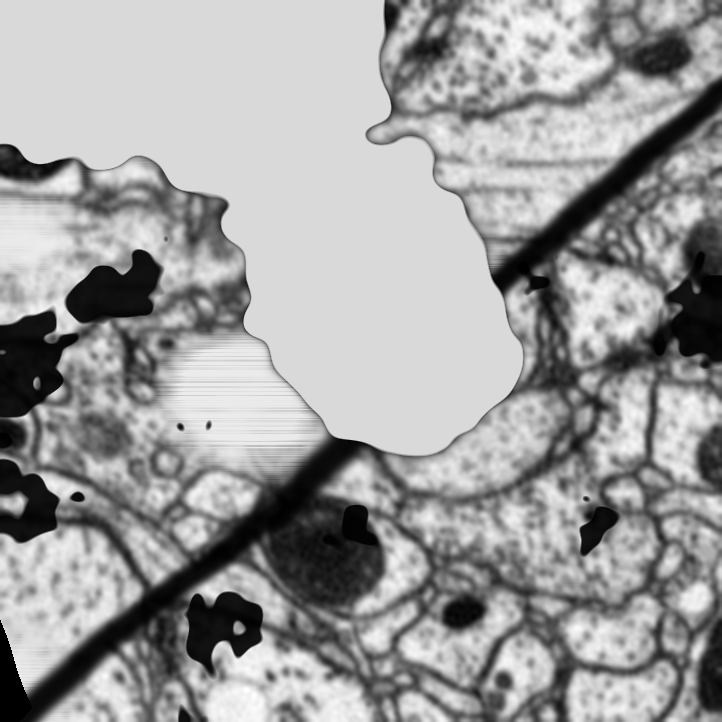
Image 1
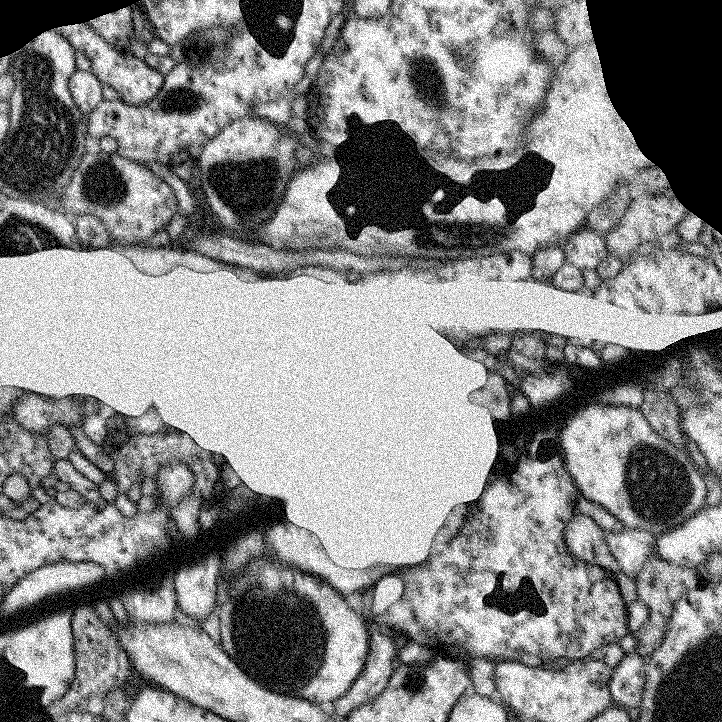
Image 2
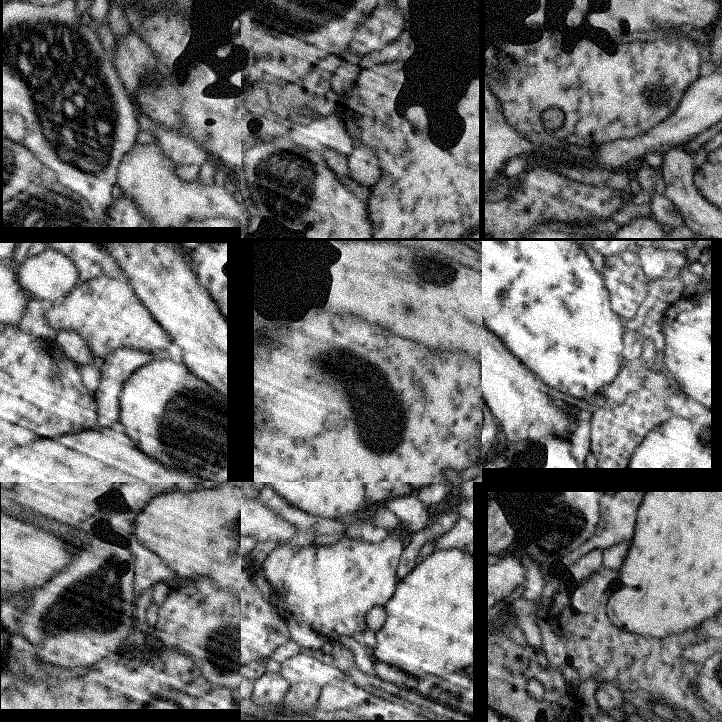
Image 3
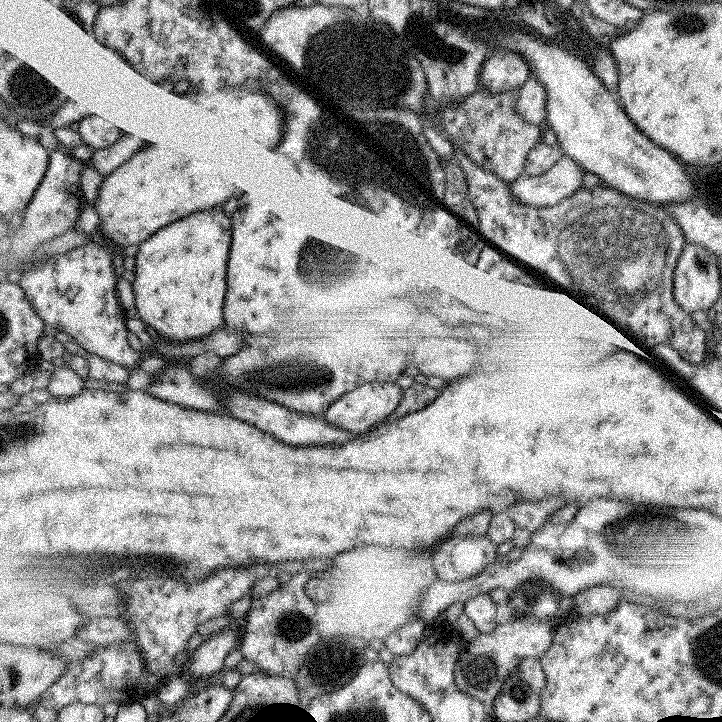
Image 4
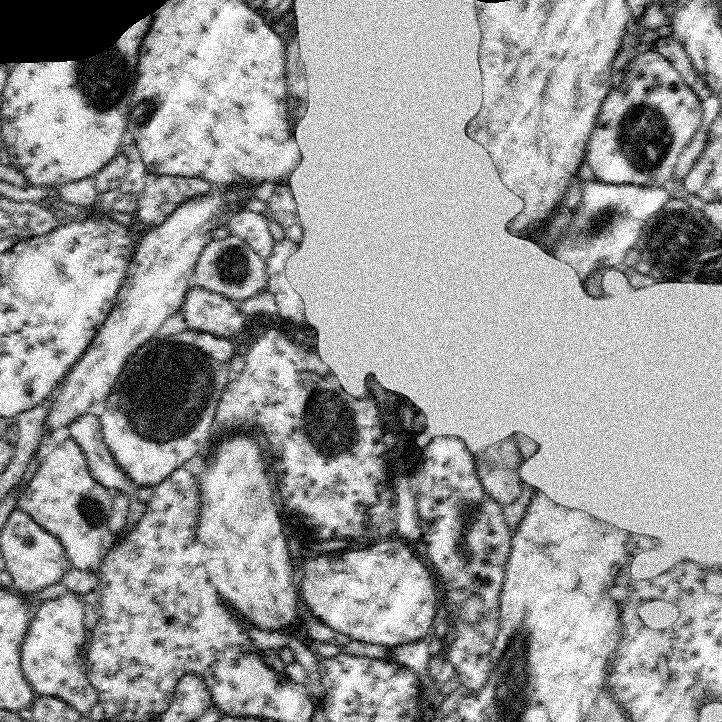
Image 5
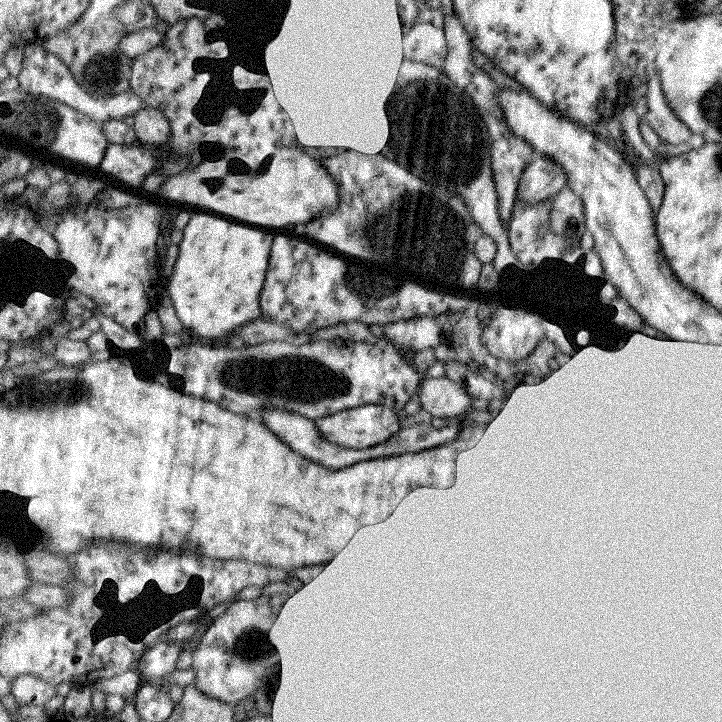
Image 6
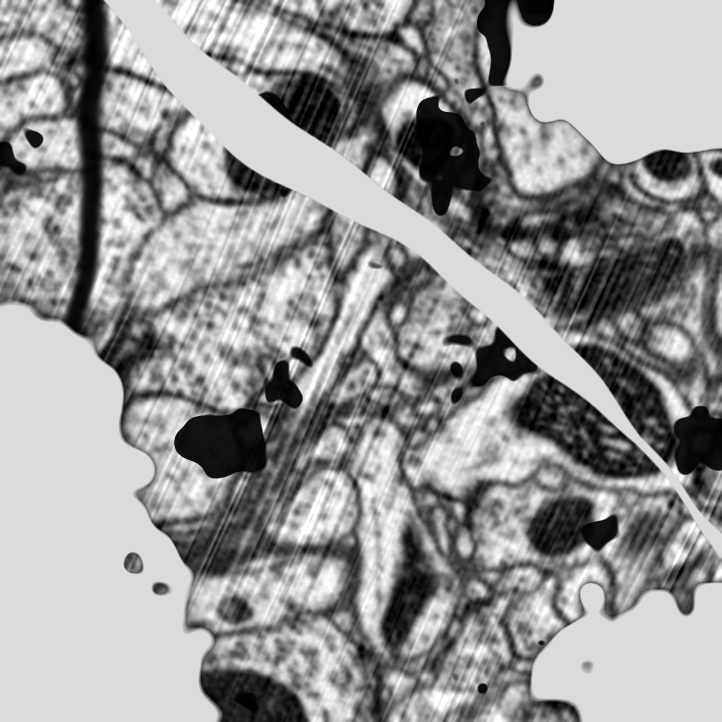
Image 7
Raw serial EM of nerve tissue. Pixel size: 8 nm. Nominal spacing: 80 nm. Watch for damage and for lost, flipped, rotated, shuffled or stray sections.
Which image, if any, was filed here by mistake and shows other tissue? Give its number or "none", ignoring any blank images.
none

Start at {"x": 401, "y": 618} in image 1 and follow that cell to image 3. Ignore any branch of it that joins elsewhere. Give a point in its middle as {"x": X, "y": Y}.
{"x": 116, "y": 370}

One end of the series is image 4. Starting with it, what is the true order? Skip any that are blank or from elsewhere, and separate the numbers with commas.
4, 6, 1, 5, 2, 3, 7

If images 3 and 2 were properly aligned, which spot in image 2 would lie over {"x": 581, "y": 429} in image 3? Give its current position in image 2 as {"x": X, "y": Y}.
{"x": 135, "y": 654}

